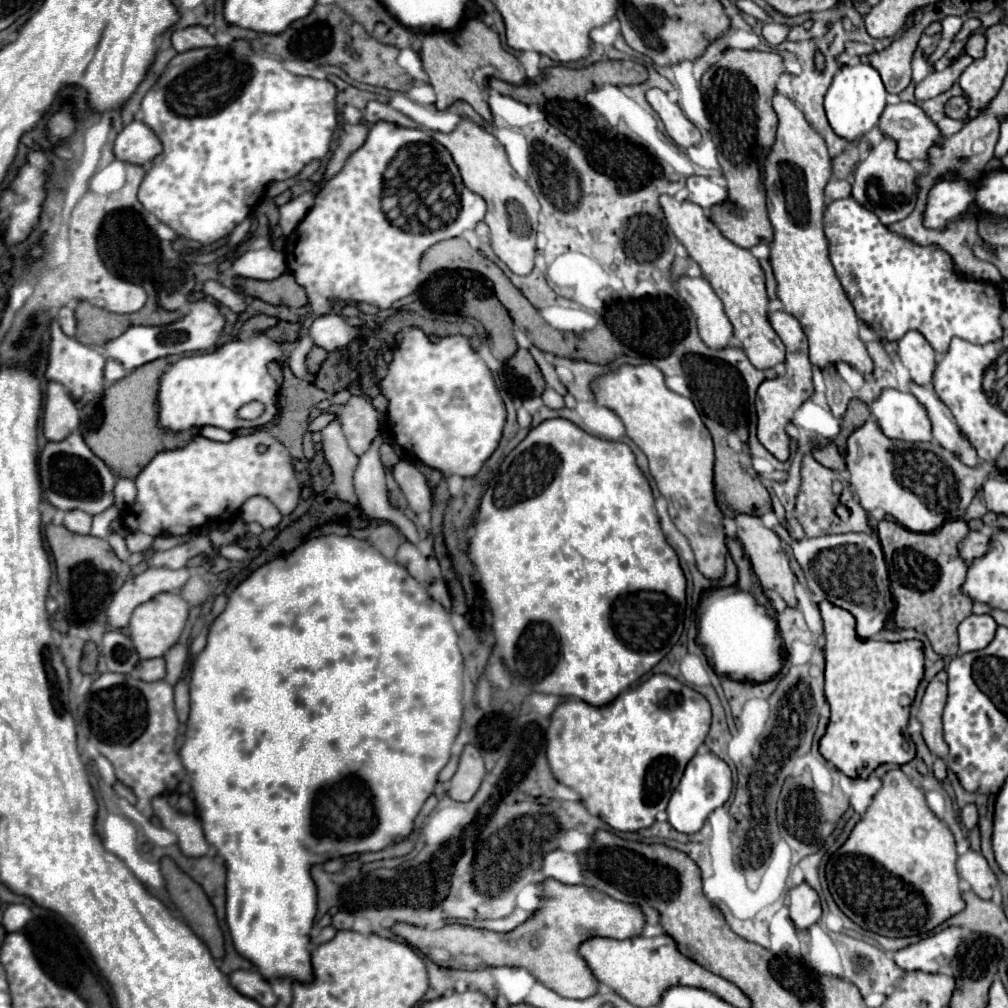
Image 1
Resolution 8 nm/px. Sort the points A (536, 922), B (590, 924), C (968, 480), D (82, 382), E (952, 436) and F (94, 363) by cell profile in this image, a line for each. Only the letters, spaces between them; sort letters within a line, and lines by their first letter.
A B
C
D F
E

